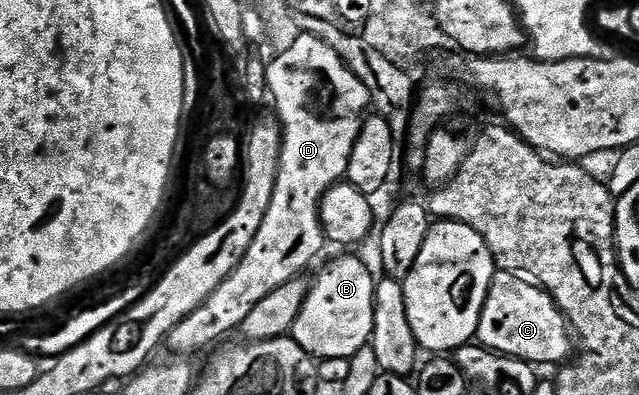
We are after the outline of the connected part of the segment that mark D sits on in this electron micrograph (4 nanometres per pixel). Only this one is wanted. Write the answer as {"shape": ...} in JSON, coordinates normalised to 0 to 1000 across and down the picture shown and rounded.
{"shape":[[[471,81],[463,109],[451,129],[444,129],[444,139],[438,139],[429,157],[418,162],[416,190],[421,243],[426,248],[426,276],[435,284],[432,304],[441,322],[441,390],[435,405],[435,441],[432,443],[432,473],[426,484],[426,514],[419,514],[419,534],[407,565],[407,585],[401,585],[401,605],[394,605],[394,625],[388,625],[382,656],[376,656],[376,666],[366,678],[363,696],[357,696],[357,706],[351,706],[351,716],[344,716],[344,727],[338,727],[338,737],[332,737],[332,747],[326,747],[326,757],[313,777],[307,777],[307,787],[300,787],[300,797],[294,797],[294,808],[283,813],[260,851],[258,871],[266,873],[268,896],[304,899],[297,894],[307,891],[308,884],[326,881],[333,863],[344,861],[352,843],[360,843],[365,833],[368,841],[382,818],[382,808],[388,808],[388,787],[394,787],[394,777],[401,777],[401,767],[407,767],[407,757],[426,747],[426,737],[432,737],[432,727],[444,727],[444,716],[471,704],[473,689],[502,646],[504,628],[512,628],[510,590],[504,580],[504,496],[540,451],[545,433],[545,403],[551,403],[551,372],[557,372],[557,352],[567,329],[567,309],[573,304],[576,278],[582,266],[579,233],[573,213],[541,167],[538,149],[532,149],[532,139],[526,139],[526,129],[520,129],[520,119],[513,119],[513,109],[507,99],[487,84]]]}

